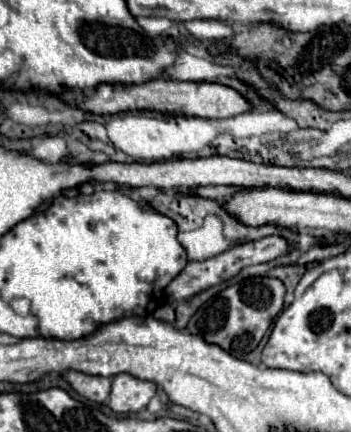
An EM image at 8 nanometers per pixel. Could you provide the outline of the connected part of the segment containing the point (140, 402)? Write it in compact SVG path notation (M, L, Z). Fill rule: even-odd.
M120 373L112 379L112 391L108 399L108 407L118 415L138 413L148 405L148 401L156 395L156 385L150 381L142 381Z

